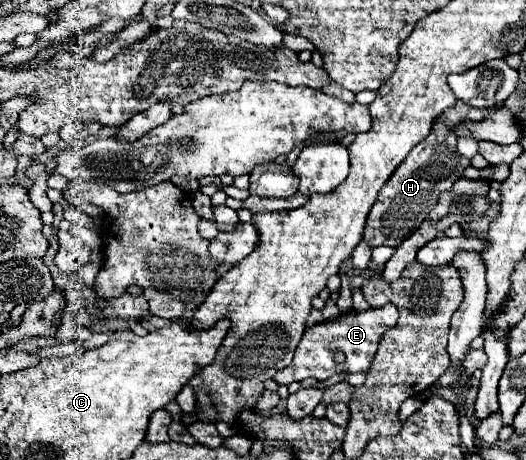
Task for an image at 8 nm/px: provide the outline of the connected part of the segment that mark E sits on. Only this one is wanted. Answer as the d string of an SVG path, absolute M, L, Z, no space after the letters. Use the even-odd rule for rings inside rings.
M389 303L389 305L379 307L379 309L369 309L363 313L349 313L349 315L341 315L337 319L331 319L331 321L321 321L313 327L307 327L297 349L295 349L291 365L281 369L273 379L277 383L289 385L289 383L301 381L305 377L315 377L317 381L325 381L341 371L347 371L347 373L367 371L375 353L377 353L379 337L387 329L395 327L395 323L397 323L397 311L395 311L395 305ZM337 353L345 355L343 363L335 361Z

